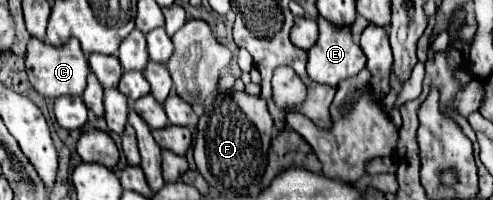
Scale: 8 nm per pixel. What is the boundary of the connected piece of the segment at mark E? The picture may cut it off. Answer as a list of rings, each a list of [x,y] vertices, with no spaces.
[[[319,17],[319,39],[317,43],[307,51],[309,59],[307,59],[307,73],[313,81],[317,83],[325,83],[325,85],[337,85],[339,81],[357,75],[357,71],[361,71],[361,67],[365,67],[365,53],[361,51],[361,47],[351,39],[351,31],[349,27],[335,27],[331,21]]]

